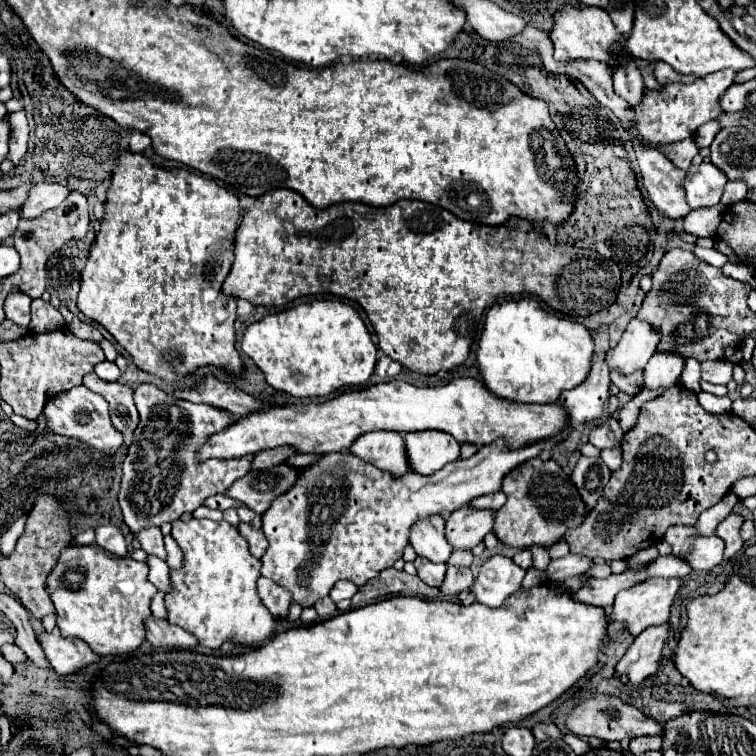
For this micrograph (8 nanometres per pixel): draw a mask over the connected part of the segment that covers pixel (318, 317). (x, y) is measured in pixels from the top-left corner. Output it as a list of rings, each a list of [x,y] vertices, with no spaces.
[[[341,301],[301,303],[263,317],[247,327],[241,349],[263,371],[273,389],[293,397],[325,397],[341,387],[367,383],[375,369],[377,353],[359,313]]]

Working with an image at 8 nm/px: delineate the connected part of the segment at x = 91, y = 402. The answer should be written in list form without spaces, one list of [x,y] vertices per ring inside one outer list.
[[[79,385],[77,389],[71,389],[67,393],[59,393],[59,395],[51,397],[51,401],[47,401],[45,411],[43,411],[43,415],[45,415],[45,431],[85,441],[87,445],[91,445],[93,449],[97,449],[97,451],[101,451],[105,455],[115,453],[123,445],[123,435],[113,427],[107,407],[109,405],[107,405],[107,401],[103,397],[89,391],[87,387]]]

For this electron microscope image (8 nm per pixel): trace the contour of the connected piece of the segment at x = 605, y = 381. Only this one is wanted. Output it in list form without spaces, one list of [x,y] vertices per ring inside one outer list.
[[[593,357],[587,381],[571,391],[563,391],[559,397],[559,403],[569,411],[569,429],[579,423],[593,423],[601,417],[603,405],[609,399],[609,385],[611,381],[605,357]]]

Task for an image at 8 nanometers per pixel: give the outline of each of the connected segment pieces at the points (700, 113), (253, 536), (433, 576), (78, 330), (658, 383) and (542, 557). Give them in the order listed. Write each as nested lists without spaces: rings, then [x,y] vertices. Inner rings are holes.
[[[723,69],[719,73],[711,73],[707,77],[697,79],[691,85],[681,83],[669,83],[663,91],[645,91],[641,105],[633,107],[637,113],[637,123],[633,125],[633,133],[639,133],[645,141],[651,145],[665,145],[673,141],[683,141],[687,137],[693,137],[695,131],[715,119],[723,113],[721,105],[717,103],[717,97],[735,81],[733,69]]]
[[[239,523],[239,533],[249,541],[249,549],[251,549],[251,555],[261,559],[261,555],[265,553],[267,549],[267,537],[263,535],[261,529],[253,529],[251,525],[247,523]]]
[[[417,557],[413,563],[417,567],[417,577],[423,583],[427,583],[431,587],[439,587],[443,583],[443,577],[445,577],[445,571],[447,571],[445,563],[431,563],[423,557]]]
[[[61,305],[59,311],[61,311],[63,319],[65,319],[65,327],[67,327],[71,333],[79,335],[81,339],[93,339],[95,343],[99,343],[99,341],[103,339],[103,335],[99,333],[97,327],[91,327],[91,325],[87,325],[87,323],[79,321],[79,319],[77,319],[77,317],[75,317],[75,315],[65,307],[65,305]]]
[[[657,351],[645,365],[645,387],[647,389],[657,389],[657,387],[669,389],[671,385],[677,383],[677,377],[681,375],[683,367],[685,367],[685,359],[679,357],[677,353]]]
[[[533,545],[531,547],[531,553],[533,553],[533,567],[545,571],[547,565],[549,565],[549,561],[551,561],[549,551],[545,547],[541,547],[541,545]]]

